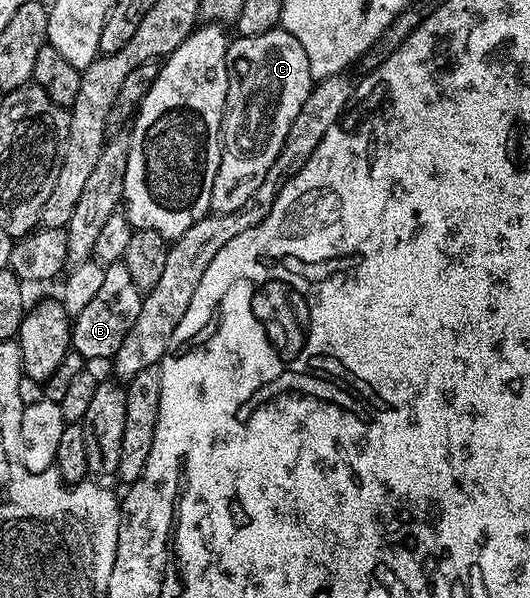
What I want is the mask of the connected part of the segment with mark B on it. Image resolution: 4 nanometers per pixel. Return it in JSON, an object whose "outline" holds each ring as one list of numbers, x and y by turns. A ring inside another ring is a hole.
{"outline":[[124,260,104,266,104,271,103,284,99,286,95,299,91,299,91,303,87,303,87,307,76,313,71,321,72,352,78,353,90,362,97,361,100,357,112,359,119,351,119,347,123,347,127,331,131,331,135,319,139,319,143,300,143,294,131,279]]}

